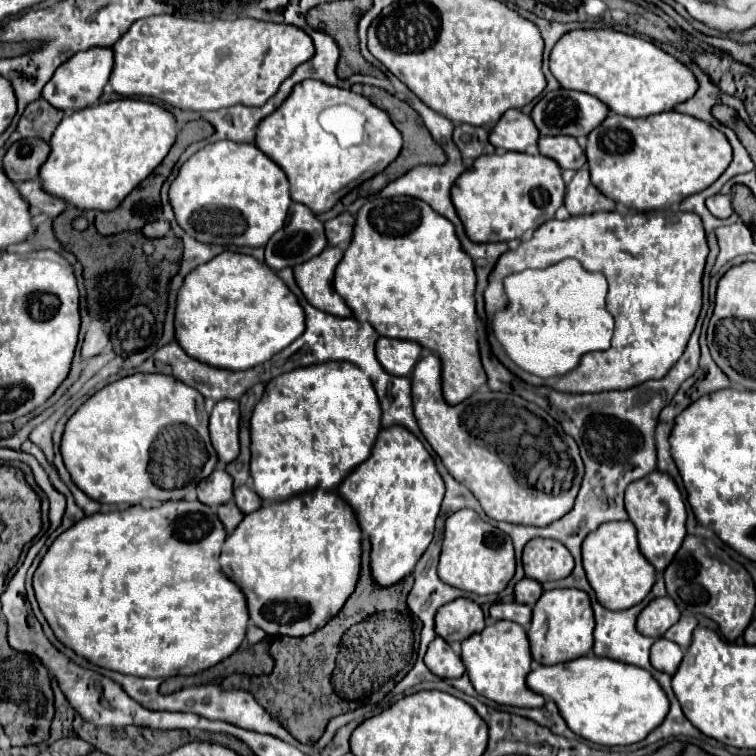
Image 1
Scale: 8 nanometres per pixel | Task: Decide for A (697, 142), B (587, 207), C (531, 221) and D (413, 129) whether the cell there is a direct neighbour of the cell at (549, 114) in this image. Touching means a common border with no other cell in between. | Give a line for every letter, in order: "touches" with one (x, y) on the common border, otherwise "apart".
A: touches (599, 124)
B: apart
C: apart
D: apart

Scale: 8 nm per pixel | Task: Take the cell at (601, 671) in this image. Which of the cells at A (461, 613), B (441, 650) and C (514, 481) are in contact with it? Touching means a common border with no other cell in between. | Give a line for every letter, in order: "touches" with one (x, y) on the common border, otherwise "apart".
A: apart
B: apart
C: apart

